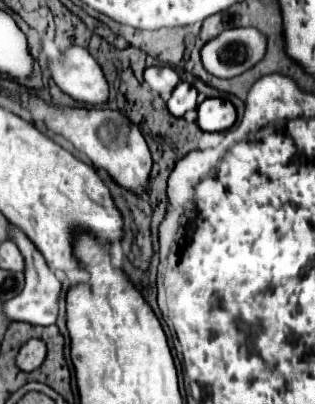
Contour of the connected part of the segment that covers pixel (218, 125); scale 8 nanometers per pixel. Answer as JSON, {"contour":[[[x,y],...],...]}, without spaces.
{"contour":[[[206,98],[198,104],[196,122],[204,132],[224,132],[236,122],[234,104],[224,98]]]}

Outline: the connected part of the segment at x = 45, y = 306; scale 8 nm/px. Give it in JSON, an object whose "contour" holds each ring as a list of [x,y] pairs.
{"contour":[[[10,226],[10,230],[12,230],[12,236],[14,236],[14,242],[20,248],[20,252],[24,256],[24,262],[26,262],[26,286],[24,286],[24,290],[16,298],[4,302],[4,308],[2,308],[4,316],[8,320],[22,320],[22,322],[40,324],[40,326],[52,326],[58,320],[58,304],[60,304],[62,282],[46,266],[42,254],[34,248],[34,244],[20,230],[16,230],[14,226]]]}

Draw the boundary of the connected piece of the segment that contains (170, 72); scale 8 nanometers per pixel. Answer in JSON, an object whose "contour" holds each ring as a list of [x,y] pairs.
{"contour":[[[150,66],[144,70],[144,82],[158,94],[170,94],[180,82],[180,76],[170,66]]]}

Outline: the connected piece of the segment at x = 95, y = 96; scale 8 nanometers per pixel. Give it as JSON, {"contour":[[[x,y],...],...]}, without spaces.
{"contour":[[[80,46],[64,50],[60,60],[48,62],[58,88],[78,102],[102,104],[108,100],[108,82],[96,58]]]}

